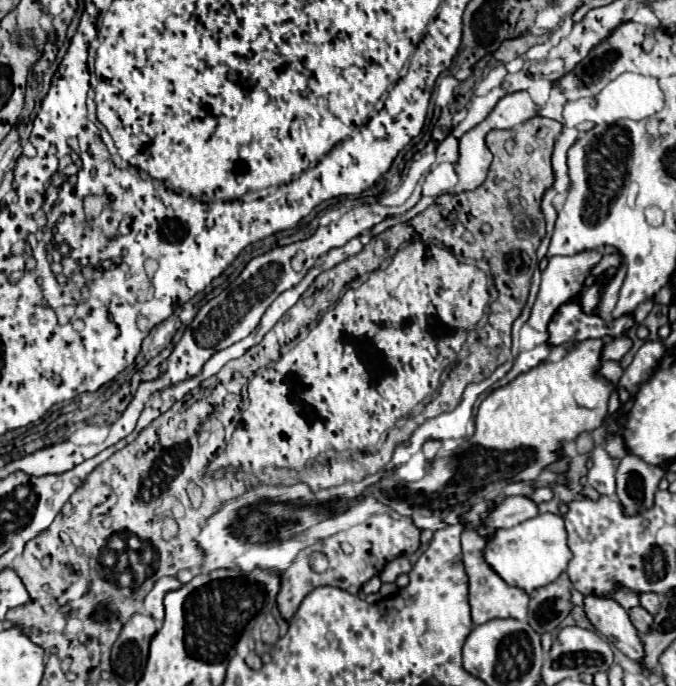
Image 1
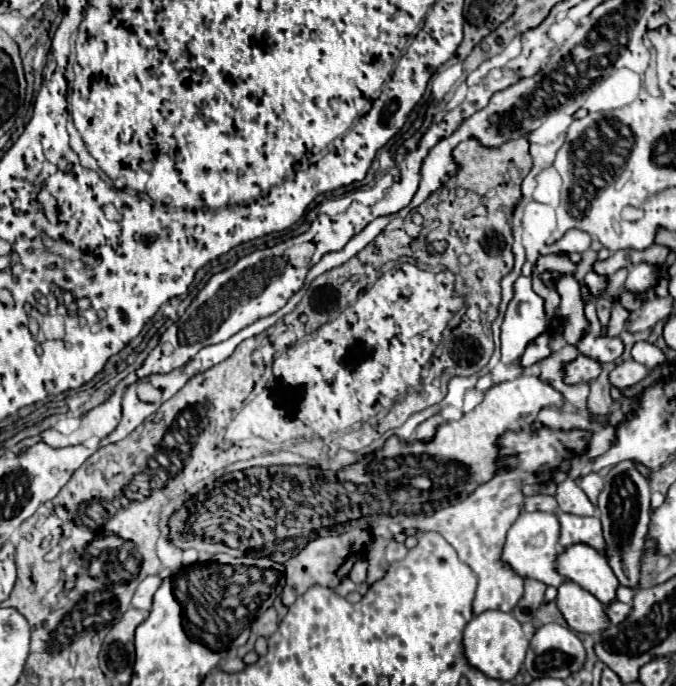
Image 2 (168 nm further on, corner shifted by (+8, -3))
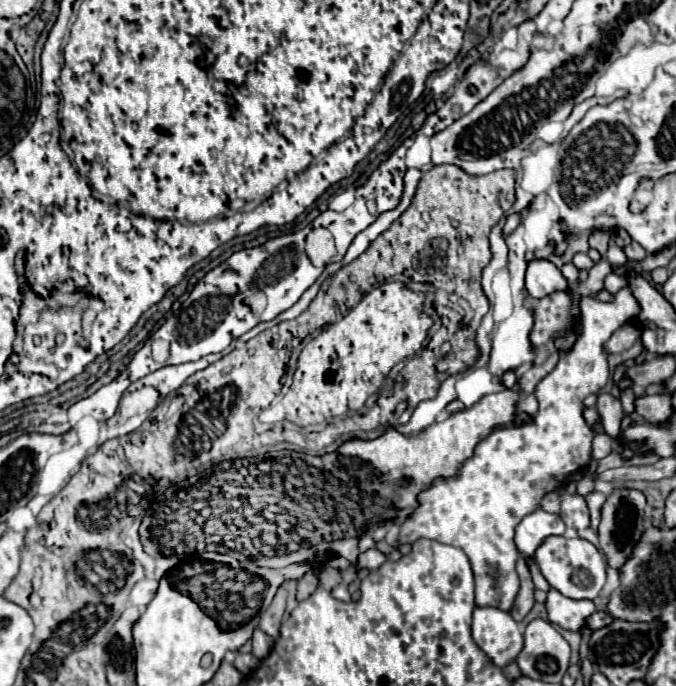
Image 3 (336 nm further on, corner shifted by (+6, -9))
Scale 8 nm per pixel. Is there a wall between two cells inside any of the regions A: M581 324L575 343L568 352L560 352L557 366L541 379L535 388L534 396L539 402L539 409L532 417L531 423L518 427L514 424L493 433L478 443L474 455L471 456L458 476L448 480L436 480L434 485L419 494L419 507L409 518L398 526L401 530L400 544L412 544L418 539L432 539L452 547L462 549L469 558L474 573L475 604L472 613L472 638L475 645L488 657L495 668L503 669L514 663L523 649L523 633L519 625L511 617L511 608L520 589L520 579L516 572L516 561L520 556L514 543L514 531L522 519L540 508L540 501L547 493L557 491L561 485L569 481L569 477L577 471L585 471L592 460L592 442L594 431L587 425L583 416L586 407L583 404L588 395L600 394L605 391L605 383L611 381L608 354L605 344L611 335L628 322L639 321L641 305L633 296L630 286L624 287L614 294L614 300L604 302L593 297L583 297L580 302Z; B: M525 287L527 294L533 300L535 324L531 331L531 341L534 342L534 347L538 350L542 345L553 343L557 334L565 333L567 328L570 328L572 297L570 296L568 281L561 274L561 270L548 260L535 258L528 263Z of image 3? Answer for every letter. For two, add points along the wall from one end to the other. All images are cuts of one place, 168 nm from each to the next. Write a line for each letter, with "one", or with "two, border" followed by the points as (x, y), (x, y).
A: two, border (476, 607), (496, 607), (509, 612)
B: two, border (569, 292), (556, 289), (533, 300)

